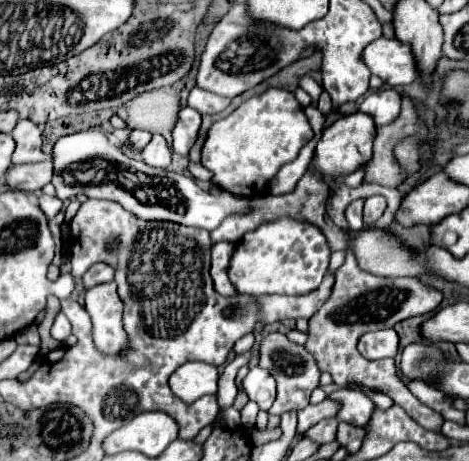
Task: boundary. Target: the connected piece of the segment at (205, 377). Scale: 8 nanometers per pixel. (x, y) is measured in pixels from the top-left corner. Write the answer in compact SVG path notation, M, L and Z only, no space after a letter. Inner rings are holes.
M187 362L181 368L175 370L175 374L169 378L169 388L179 398L179 384L181 376L187 376L187 384L197 384L199 394L217 394L217 368L203 364L203 362Z

